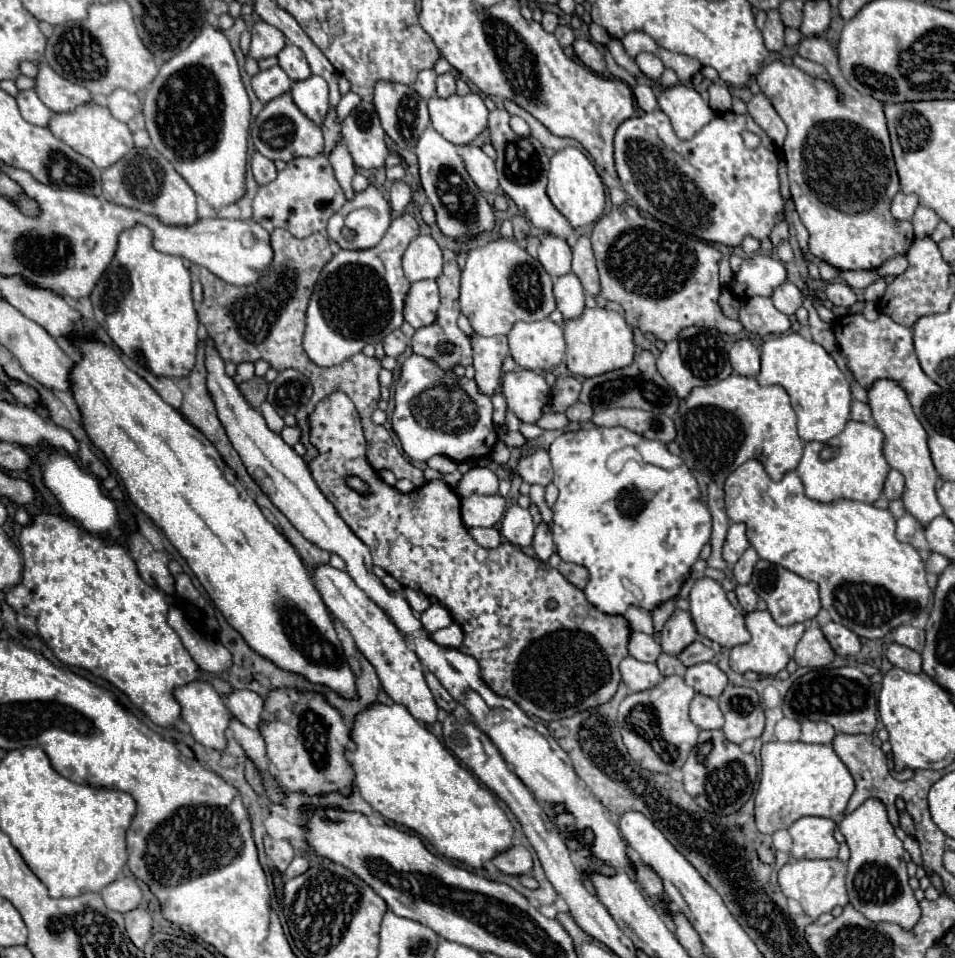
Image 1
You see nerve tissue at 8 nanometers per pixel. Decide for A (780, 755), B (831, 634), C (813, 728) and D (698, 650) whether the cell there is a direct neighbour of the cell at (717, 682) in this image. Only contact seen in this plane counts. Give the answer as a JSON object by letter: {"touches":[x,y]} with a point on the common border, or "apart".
{"A":"apart","B":"apart","C":"apart","D":{"touches":[698,663]}}

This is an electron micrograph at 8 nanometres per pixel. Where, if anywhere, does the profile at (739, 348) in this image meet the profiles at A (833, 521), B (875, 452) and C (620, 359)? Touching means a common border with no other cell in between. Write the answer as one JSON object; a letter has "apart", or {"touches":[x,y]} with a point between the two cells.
{"A":"apart","B":"apart","C":"apart"}

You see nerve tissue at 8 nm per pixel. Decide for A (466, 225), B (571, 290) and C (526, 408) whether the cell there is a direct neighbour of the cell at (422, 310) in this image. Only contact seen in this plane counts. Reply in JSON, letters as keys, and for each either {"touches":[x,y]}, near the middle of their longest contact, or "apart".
{"A":"apart","B":"apart","C":"apart"}

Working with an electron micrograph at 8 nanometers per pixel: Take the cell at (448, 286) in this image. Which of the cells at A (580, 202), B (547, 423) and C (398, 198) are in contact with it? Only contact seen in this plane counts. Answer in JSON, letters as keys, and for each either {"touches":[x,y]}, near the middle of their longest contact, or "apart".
{"A":"apart","B":"apart","C":"apart"}

